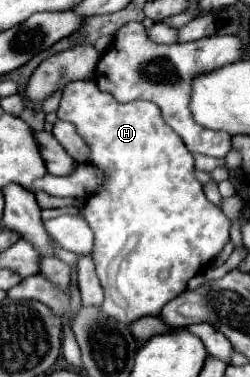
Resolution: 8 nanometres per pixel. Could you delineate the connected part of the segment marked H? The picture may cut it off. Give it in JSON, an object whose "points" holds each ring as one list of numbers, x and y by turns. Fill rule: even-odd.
{"points":[[72,81,64,87,64,95,62,95,62,101,60,101,60,107,58,107,58,119,64,119,64,121,70,121,70,123,76,125,78,133,86,139,86,143,92,149,90,163,100,167,106,173,104,187,100,187,100,191,96,191,96,195,90,195,88,201,86,201,86,207,84,207,84,219,90,225,90,229,94,231,94,237,96,237,96,241,94,241,94,263,96,263,98,279,104,287,104,303,98,307,100,313,106,315,106,317,112,317,120,323,132,323,132,321,136,321,140,317,146,317,146,315,158,315,162,311,164,303,168,303,170,299,180,295,186,289,186,283,196,273,200,273,218,253,222,253,224,245,230,241,230,219,222,213,220,207,212,205,206,199,206,195,202,191,202,185,198,183,198,179,194,175,194,155,188,151,188,147,180,139,180,135,176,135,176,131,172,131,172,127,168,127,168,123,162,117,162,111,152,101,118,103,112,95,108,95,104,91,98,91,94,81]]}

